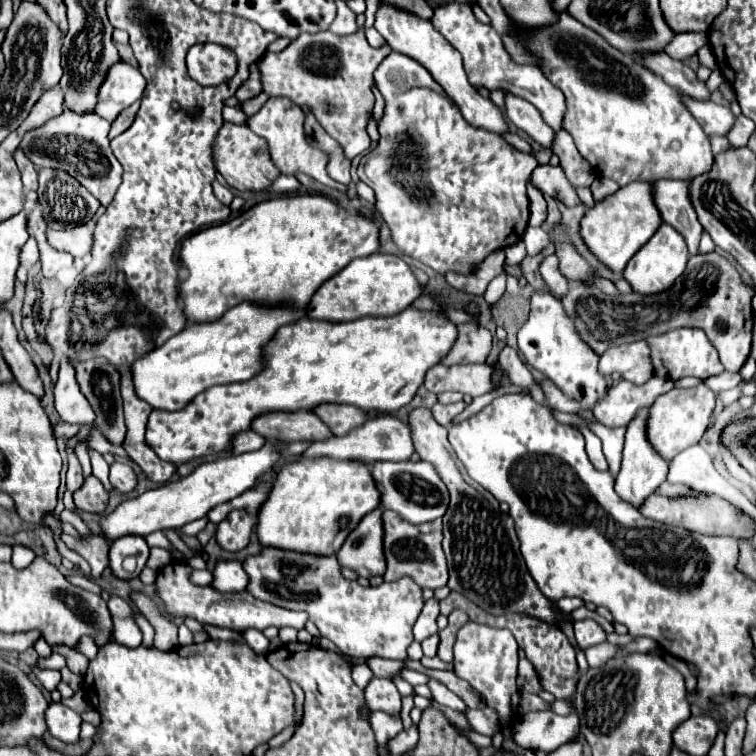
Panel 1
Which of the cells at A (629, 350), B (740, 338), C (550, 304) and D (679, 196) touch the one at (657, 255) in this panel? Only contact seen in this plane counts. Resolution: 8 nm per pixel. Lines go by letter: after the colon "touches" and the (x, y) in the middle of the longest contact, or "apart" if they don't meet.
A: apart
B: touches (664, 290)
C: apart
D: touches (680, 234)

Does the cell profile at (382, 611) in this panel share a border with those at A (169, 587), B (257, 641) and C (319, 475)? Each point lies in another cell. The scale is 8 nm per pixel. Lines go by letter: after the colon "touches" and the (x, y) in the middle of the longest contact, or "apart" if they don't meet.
A: touches (276, 604)
B: apart
C: touches (297, 550)

